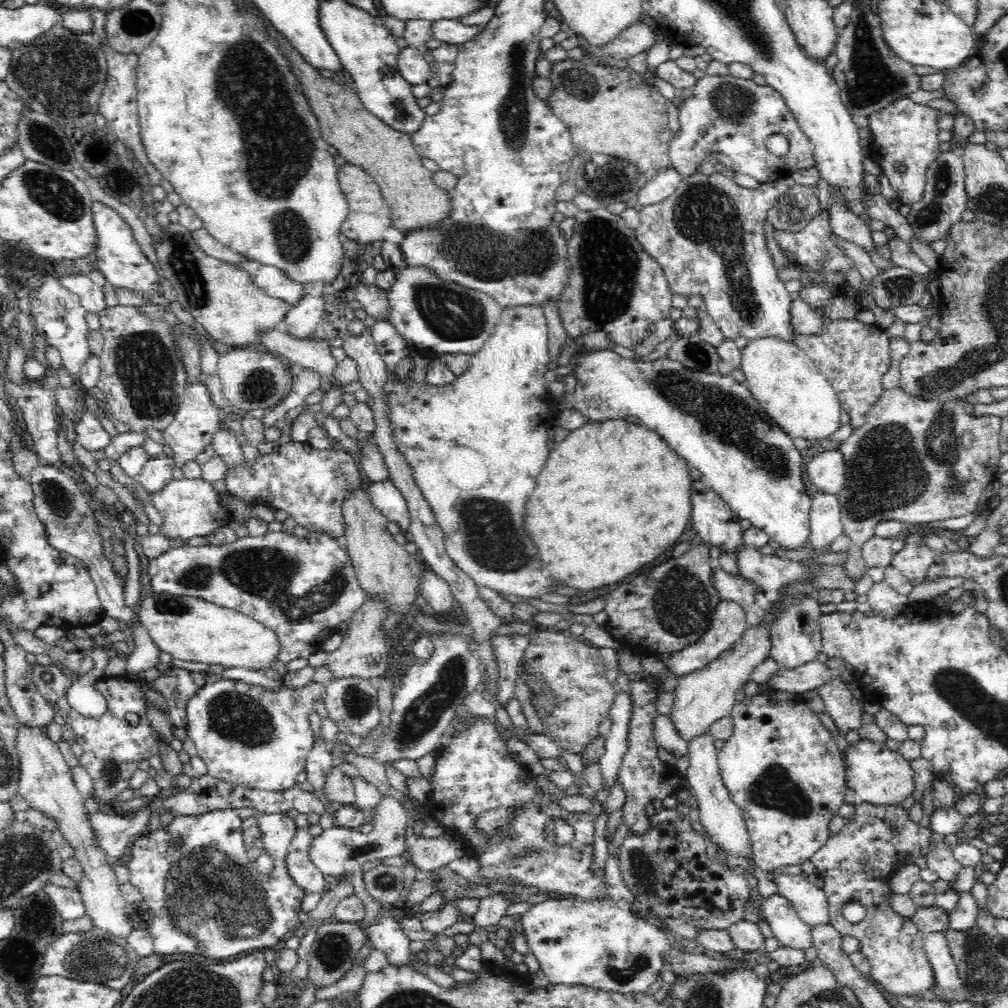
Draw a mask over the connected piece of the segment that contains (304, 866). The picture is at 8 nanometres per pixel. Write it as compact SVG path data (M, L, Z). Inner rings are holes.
M310 824L302 828L297 828L296 834L287 848L285 860L291 880L307 894L310 894L310 892L323 892L325 890L325 885L327 884L326 881L324 881L324 874L314 866L309 855L311 851L310 845L313 839L313 836L310 835L309 826Z

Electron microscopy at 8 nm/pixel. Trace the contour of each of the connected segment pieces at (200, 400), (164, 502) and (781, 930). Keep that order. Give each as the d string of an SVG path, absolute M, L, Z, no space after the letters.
M206 382L187 384L182 394L182 404L174 414L172 424L162 432L165 444L173 450L175 466L181 467L186 462L196 461L196 456L212 442L212 436L218 430L220 422L219 409L217 404L212 402L210 387Z
M202 478L172 479L164 489L149 495L160 519L163 520L159 534L170 541L188 541L196 536L205 537L217 528L228 526L232 521L227 508L222 506L212 483Z
M770 895L762 900L760 908L780 946L797 949L813 946L811 927L802 922L788 899Z

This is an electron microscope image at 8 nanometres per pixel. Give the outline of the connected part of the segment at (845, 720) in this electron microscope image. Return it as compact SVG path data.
M828 680L816 689L823 700L824 710L834 719L839 730L848 732L861 726L862 701L854 686L841 680Z

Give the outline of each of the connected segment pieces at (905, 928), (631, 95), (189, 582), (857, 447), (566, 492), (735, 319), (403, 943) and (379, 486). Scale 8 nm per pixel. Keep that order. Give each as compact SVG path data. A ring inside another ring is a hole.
M870 803L855 804L853 818L848 819L844 828L835 836L831 836L825 842L825 846L816 851L810 858L818 870L817 875L822 877L824 881L822 890L826 893L827 906L830 909L829 923L842 936L854 936L856 940L859 940L859 951L871 964L869 977L874 982L880 983L880 986L883 986L883 989L891 994L912 996L912 998L920 998L920 1000L924 1000L924 998L938 1000L934 970L923 949L924 937L909 917L901 916L888 905L886 894L892 891L889 880L895 868L900 865L899 860L918 854L926 856L932 833L931 827L922 826L908 819L908 814L902 803L894 806L874 806ZM848 902L860 902L865 906L867 913L862 921L850 923L842 915L842 906Z
M564 60L564 62L550 65L550 78L554 86L552 96L547 98L547 103L552 109L552 112L569 128L573 146L575 147L576 155L572 158L570 170L568 170L568 178L572 181L580 194L590 194L596 200L613 200L614 202L627 202L630 198L637 197L638 189L641 189L647 181L656 176L659 172L671 166L669 158L670 139L672 138L672 130L668 125L668 111L666 111L666 98L662 96L656 87L652 87L645 83L645 80L640 74L634 72L629 66L626 68L610 67L606 64L593 66L588 62L578 60Z
M312 531L308 532L308 536L298 536L294 534L284 534L284 532L267 532L264 536L246 536L239 537L236 542L224 544L221 546L180 546L180 548L170 548L166 554L149 560L150 567L148 573L150 574L151 586L154 593L170 593L176 596L194 596L201 597L202 600L208 600L212 604L221 605L222 608L232 608L236 612L245 613L246 616L250 616L254 620L261 621L261 624L266 626L270 631L276 634L278 641L281 642L281 651L278 659L282 662L288 663L290 660L296 660L296 658L306 658L312 656L315 652L322 650L323 643L332 634L337 633L340 629L340 624L348 622L351 616L358 609L362 608L363 602L366 596L363 595L362 587L357 580L351 557L347 554L347 550L340 548L338 540L331 539L328 535L322 535Z
M898 387L895 389L883 389L880 398L867 412L863 424L854 429L851 435L844 442L838 444L837 447L842 451L843 462L846 463L846 482L844 488L837 494L841 505L841 524L843 525L843 534L850 537L850 547L847 551L848 560L843 566L846 569L848 579L857 582L868 570L861 547L875 536L875 529L879 523L896 520L908 525L925 525L950 518L965 517L967 514L976 511L981 494L988 487L988 484L994 482L994 474L998 472L998 460L1002 454L1002 450L1000 450L1000 417L995 415L976 416L962 397L946 401L930 400L929 397L914 396L913 393L905 392L904 389Z
M625 419L590 421L570 433L560 442L555 442L555 447L549 452L546 466L538 474L538 488L530 494L530 500L526 500L526 528L530 528L530 536L534 536L534 544L538 544L538 556L542 556L542 564L546 564L546 572L554 572L558 580L562 580L562 586L576 588L580 592L602 588L607 584L621 583L626 574L641 572L651 567L660 554L676 546L676 538L686 530L686 522L692 516L693 481L688 473L689 465L670 445L662 440L657 433L642 425L628 423Z
M696 171L683 178L666 200L638 208L640 224L634 230L638 242L661 265L663 275L669 281L670 293L685 297L700 295L707 313L726 338L735 340L744 336L750 342L754 339L778 338L796 344L796 332L790 316L792 298L778 275L764 236L768 210L794 184L797 183L791 177L786 177L750 189L738 185L732 177L727 178L718 171L710 175Z
M383 907L377 916L378 921L364 925L372 948L382 950L390 965L400 966L410 963L410 939L406 937L398 921L402 910L396 907Z
M392 479L368 483L368 493L373 506L386 516L388 522L397 523L401 533L410 530L410 512L407 501Z

